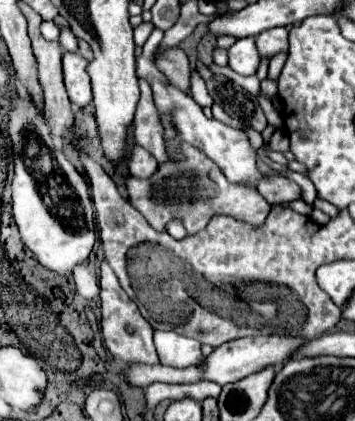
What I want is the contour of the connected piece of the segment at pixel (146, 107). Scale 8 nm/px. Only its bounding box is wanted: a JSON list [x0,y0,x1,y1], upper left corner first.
[134,81,166,165]

